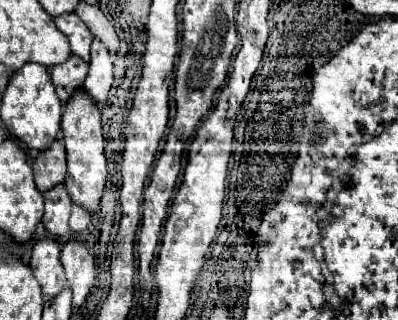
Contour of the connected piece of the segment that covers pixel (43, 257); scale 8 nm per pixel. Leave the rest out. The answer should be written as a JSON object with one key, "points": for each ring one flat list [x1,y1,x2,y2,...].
{"points":[[53,238,37,240,33,246,31,268,43,288,43,294,51,298,57,296,67,286,59,254,61,254,61,244]]}

